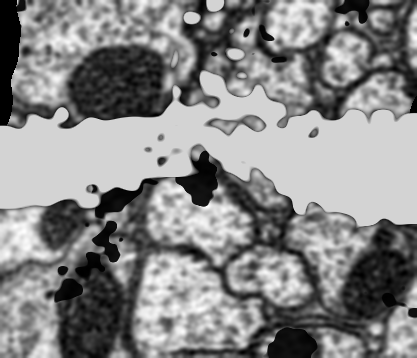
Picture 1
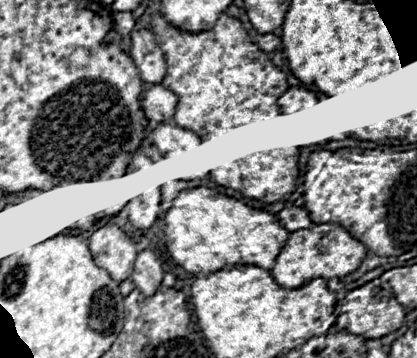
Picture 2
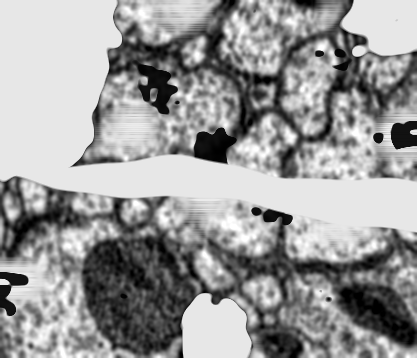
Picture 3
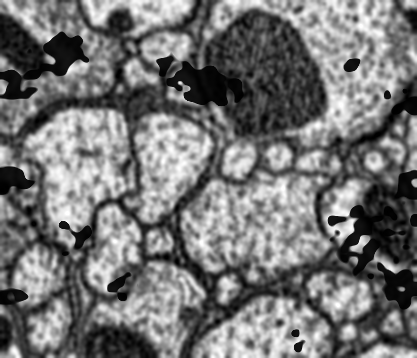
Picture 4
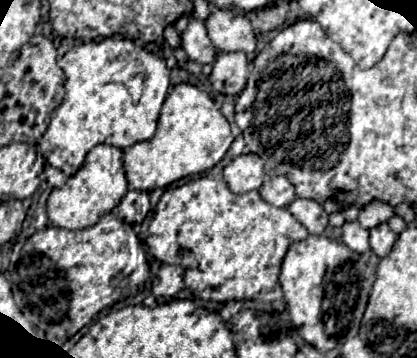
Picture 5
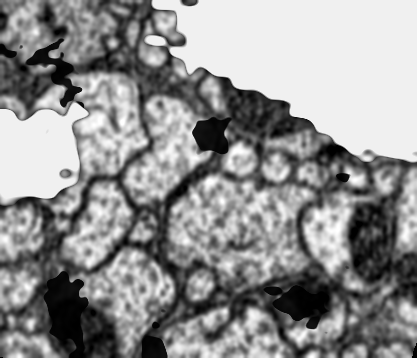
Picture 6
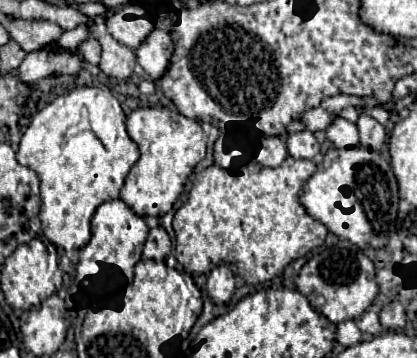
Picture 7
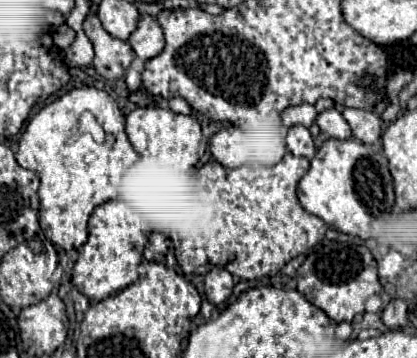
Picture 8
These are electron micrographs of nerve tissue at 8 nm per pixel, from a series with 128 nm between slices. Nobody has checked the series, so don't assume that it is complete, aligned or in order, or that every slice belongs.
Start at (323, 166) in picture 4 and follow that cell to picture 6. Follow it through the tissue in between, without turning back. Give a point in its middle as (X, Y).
(316, 177)

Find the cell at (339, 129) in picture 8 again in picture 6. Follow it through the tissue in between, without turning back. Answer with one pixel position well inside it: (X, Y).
(357, 179)

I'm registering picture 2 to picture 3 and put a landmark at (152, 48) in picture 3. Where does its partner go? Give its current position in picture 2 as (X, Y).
(286, 65)

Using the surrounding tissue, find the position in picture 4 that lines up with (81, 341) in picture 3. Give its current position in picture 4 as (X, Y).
(328, 29)

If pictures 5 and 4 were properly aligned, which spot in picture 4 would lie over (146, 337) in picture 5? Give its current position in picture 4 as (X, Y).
(236, 347)

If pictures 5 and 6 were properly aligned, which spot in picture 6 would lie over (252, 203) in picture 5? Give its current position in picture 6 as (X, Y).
(257, 188)

